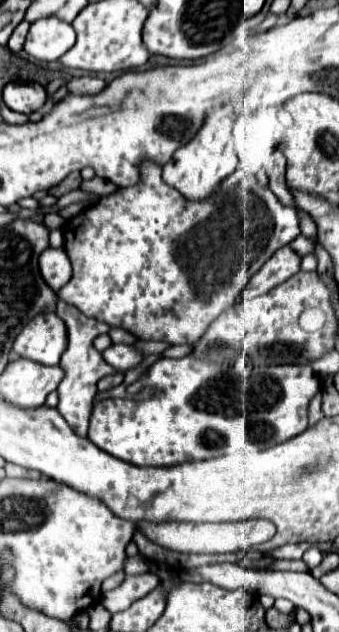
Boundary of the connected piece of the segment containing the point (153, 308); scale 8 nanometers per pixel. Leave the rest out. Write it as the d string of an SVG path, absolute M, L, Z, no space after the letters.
M146 161L142 165L142 179L138 185L134 187L128 187L128 189L120 189L118 193L112 193L104 199L100 199L96 205L92 205L90 209L82 211L80 215L68 219L64 223L64 249L72 261L72 279L68 281L68 285L64 285L60 291L58 291L58 297L68 303L68 305L74 305L76 309L80 309L84 315L88 317L94 317L98 321L104 321L108 323L110 327L122 327L126 329L128 333L132 333L134 337L138 339L144 339L144 341L166 341L170 345L192 345L196 343L206 327L228 307L232 307L238 299L238 295L244 291L244 287L248 285L248 281L252 279L252 275L284 245L288 245L290 241L294 241L298 235L300 235L300 215L298 215L298 209L296 207L284 207L278 197L268 189L268 187L260 187L258 183L252 183L248 187L244 185L238 185L238 181L232 181L234 177L226 177L218 189L214 191L214 195L210 195L208 199L202 199L202 201L186 201L186 197L176 191L174 187L166 185L162 179L160 179L160 167Z

